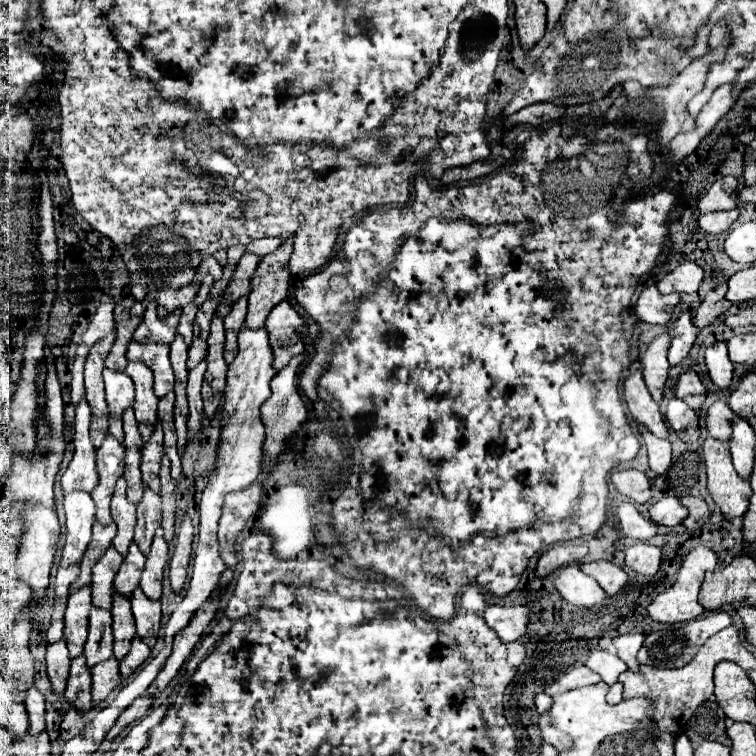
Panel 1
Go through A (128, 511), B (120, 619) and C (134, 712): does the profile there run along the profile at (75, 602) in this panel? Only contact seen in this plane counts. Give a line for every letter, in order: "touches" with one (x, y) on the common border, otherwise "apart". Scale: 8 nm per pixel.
A: apart
B: apart
C: apart

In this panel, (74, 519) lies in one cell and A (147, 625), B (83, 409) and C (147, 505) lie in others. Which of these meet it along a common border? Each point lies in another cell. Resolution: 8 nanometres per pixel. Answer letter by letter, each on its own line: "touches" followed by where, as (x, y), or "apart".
A: apart
B: touches (78, 489)
C: apart

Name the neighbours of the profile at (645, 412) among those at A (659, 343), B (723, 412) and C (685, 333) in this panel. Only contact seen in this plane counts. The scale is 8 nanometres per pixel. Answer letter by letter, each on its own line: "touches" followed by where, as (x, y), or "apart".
A: touches (647, 386)
B: apart
C: apart

